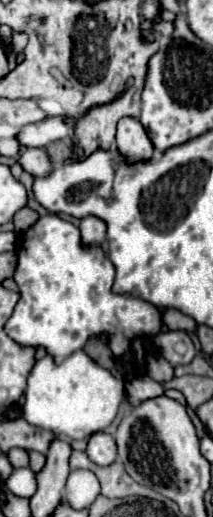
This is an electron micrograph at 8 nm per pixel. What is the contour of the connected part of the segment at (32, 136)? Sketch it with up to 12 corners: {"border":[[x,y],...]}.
{"border":[[62,117],[18,129],[22,147],[46,147],[68,135]]}

